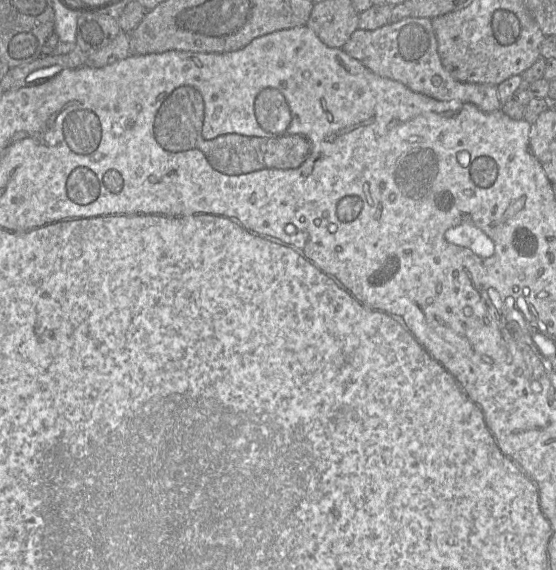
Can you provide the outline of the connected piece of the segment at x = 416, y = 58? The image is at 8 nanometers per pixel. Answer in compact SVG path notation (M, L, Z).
M408 16L374 30L357 28L342 49L374 74L398 81L417 93L437 100L471 103L483 112L501 109L496 85L459 81L444 68L431 18Z

